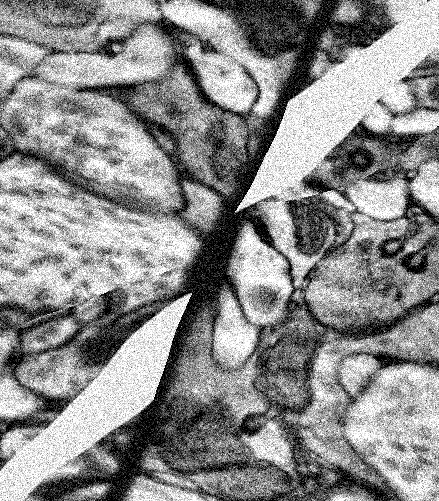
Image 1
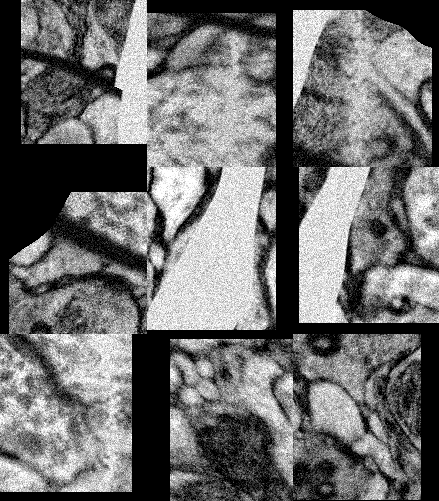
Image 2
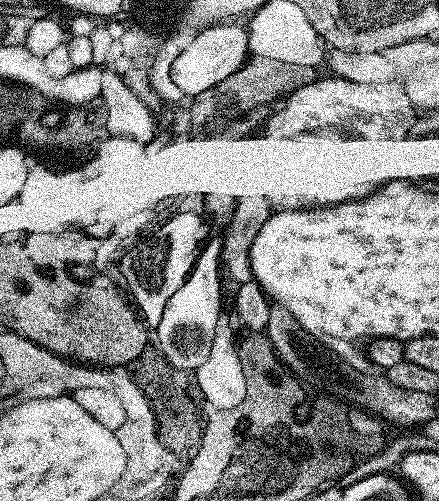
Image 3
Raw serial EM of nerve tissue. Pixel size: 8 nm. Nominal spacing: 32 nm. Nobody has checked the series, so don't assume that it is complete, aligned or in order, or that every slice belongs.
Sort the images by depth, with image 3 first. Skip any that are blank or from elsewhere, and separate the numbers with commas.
3, 1, 2

